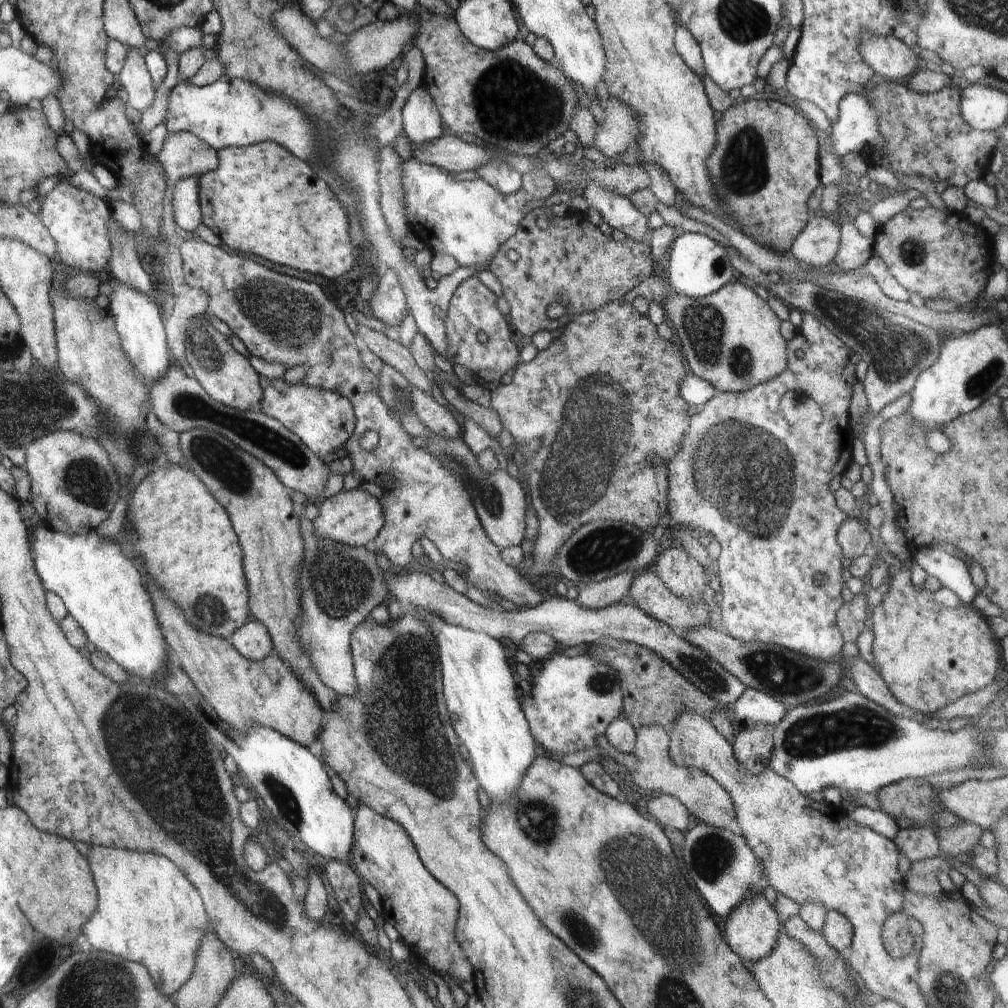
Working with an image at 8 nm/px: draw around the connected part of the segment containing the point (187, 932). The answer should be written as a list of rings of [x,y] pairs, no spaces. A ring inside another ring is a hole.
[[[94,846],[88,860],[92,860],[92,872],[96,872],[96,888],[100,888],[100,912],[92,916],[92,924],[84,928],[84,936],[98,950],[144,964],[148,972],[152,972],[156,988],[160,988],[160,992],[166,996],[172,996],[190,979],[198,948],[202,944],[202,934],[206,930],[212,931],[212,926],[208,928],[210,918],[207,910],[204,910],[206,905],[199,890],[164,856]]]

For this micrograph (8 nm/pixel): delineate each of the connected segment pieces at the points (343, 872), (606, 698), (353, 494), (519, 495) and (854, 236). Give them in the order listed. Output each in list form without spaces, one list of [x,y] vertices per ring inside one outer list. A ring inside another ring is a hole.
[[[330,860],[326,870],[328,870],[326,876],[332,887],[332,894],[340,906],[340,912],[355,925],[367,903],[362,881],[353,867],[342,860]]]
[[[556,652],[554,656],[542,660],[542,666],[538,676],[534,678],[532,676],[530,680],[532,692],[525,695],[522,700],[522,711],[526,716],[530,733],[536,743],[538,742],[542,747],[541,753],[548,750],[550,754],[568,755],[594,747],[596,738],[605,734],[608,724],[623,716],[622,684],[620,684],[618,672],[614,670],[614,666],[610,668],[608,664],[599,662],[588,654],[568,658]]]
[[[360,487],[348,492],[343,489],[338,494],[325,498],[319,509],[318,517],[313,520],[316,536],[352,547],[371,547],[385,522],[381,500]]]
[[[436,435],[436,438],[429,438],[420,448],[424,452],[436,456],[440,460],[440,464],[444,468],[448,468],[448,472],[454,472],[456,476],[460,476],[462,486],[466,488],[466,492],[472,500],[472,508],[476,510],[478,520],[490,540],[501,551],[510,546],[521,546],[525,539],[525,515],[528,510],[526,494],[521,484],[516,478],[509,475],[507,470],[496,468],[494,472],[486,472],[464,439],[454,441]]]
[[[852,221],[844,224],[840,228],[840,244],[838,244],[838,252],[834,256],[832,267],[850,272],[864,266],[872,257],[872,240],[862,236]]]

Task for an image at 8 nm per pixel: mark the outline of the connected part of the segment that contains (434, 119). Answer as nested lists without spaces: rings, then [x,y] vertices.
[[[417,87],[407,99],[402,110],[403,130],[414,146],[424,148],[426,144],[444,136],[444,125],[438,108],[428,90]]]

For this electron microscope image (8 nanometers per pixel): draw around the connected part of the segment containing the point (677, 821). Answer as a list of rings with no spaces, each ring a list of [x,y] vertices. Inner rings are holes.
[[[652,795],[651,801],[646,806],[663,827],[672,827],[685,833],[695,822],[690,812],[674,796]]]

